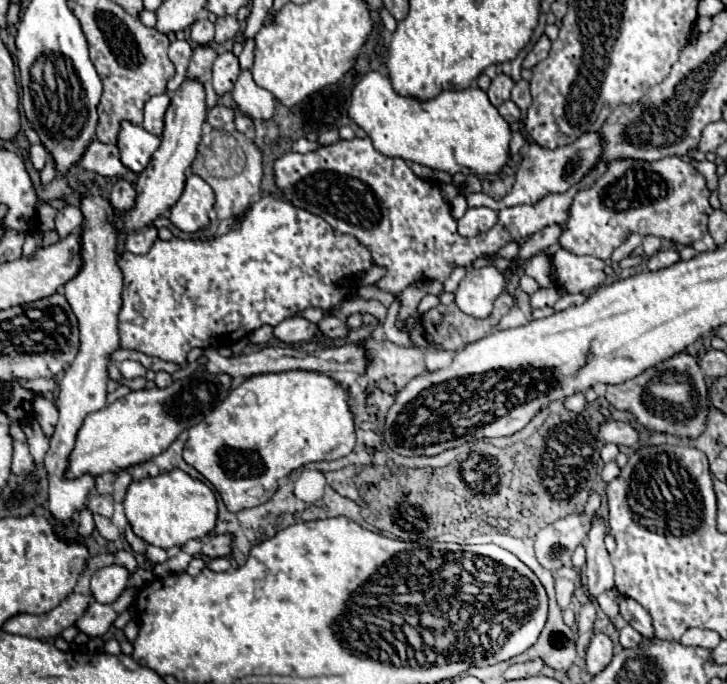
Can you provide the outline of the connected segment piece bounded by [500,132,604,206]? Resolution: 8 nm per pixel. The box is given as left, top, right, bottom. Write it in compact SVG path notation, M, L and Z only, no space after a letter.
M588 132L580 136L576 142L556 148L556 150L544 150L544 148L538 148L536 144L530 144L516 172L516 182L512 190L500 200L500 204L502 206L536 204L548 194L568 192L572 186L576 186L584 176L588 176L598 166L602 152L604 152L604 138L600 132Z

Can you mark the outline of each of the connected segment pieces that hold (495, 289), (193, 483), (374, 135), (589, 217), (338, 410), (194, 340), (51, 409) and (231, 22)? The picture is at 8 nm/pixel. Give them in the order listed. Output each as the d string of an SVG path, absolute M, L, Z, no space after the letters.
M494 266L472 268L466 272L454 292L456 306L470 316L484 318L492 310L492 302L502 294L506 278Z
M172 470L156 478L142 478L132 482L124 496L124 512L136 536L160 548L184 546L192 538L208 536L216 524L216 498L214 492L200 480L190 478L182 470Z
M372 70L354 86L348 118L368 134L378 152L432 170L488 176L500 172L508 160L508 142L512 138L508 122L480 88L444 90L436 98L418 100L400 96L394 92L388 74Z
M678 156L656 162L630 158L612 160L608 170L598 176L590 188L578 190L574 196L560 234L560 246L572 254L588 254L600 260L608 260L632 232L642 236L652 234L688 246L708 232L708 196L706 178Z
M306 370L260 374L244 380L200 424L192 426L188 434L184 460L218 490L230 512L268 502L278 488L280 478L286 478L290 472L302 468L308 462L338 460L350 454L356 442L346 390L340 388L332 378Z
M264 194L256 204L252 204L248 210L244 210L240 216L236 216L236 226L238 228L230 230L228 234L216 236L210 242L208 240L178 240L178 238L166 242L166 240L158 238L154 242L154 246L150 248L150 252L144 254L144 256L134 256L130 252L124 252L120 256L118 266L120 266L120 270L123 273L124 287L122 292L122 310L120 310L120 316L118 316L118 330L120 330L120 346L122 348L138 350L138 352L144 352L148 356L156 356L160 360L184 364L186 356L188 356L188 352L192 348L198 348L198 346L200 348L210 348L210 346L220 348L220 346L226 346L226 344L236 344L240 338L248 336L256 328L260 328L264 324L276 326L284 318L296 316L296 314L300 314L306 308L320 308L326 316L332 316L332 314L336 314L336 308L340 306L340 300L344 302L348 298L348 294L354 292L352 284L346 278L350 278L350 274L366 272L368 268L374 266L370 250L360 240L356 240L350 234L336 234L334 228L324 218L320 218L320 216L308 212L308 210L296 208L288 200L284 200L284 198L276 196L276 194Z
M36 394L32 406L34 406L34 418L36 418L36 422L42 426L44 434L46 434L46 436L52 436L54 426L56 426L56 422L58 422L58 410L56 410L54 402L46 400L42 394Z
M224 16L224 18L218 18L216 22L216 42L226 42L226 40L232 40L236 34L238 34L240 26L238 26L238 20L234 16Z

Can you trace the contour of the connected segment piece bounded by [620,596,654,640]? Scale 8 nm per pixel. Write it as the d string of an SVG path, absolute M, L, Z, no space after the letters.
M620 596L620 616L622 616L636 632L640 632L644 638L648 638L648 640L654 638L654 628L652 628L650 614L648 614L636 600L626 600L626 598Z

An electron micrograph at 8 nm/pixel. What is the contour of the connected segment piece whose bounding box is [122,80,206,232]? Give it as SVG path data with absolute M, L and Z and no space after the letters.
M186 80L178 94L172 98L170 108L166 112L166 126L162 134L162 144L154 152L150 164L140 172L140 178L136 182L136 206L124 214L124 228L126 232L136 232L152 224L162 212L166 212L182 194L184 180L186 180L186 170L190 168L194 156L196 156L196 146L200 142L202 134L202 122L206 120L206 106L204 106L204 88L198 82Z

